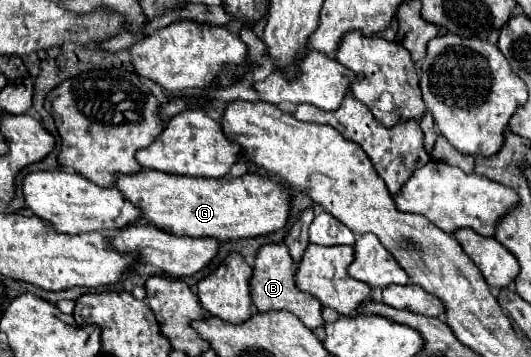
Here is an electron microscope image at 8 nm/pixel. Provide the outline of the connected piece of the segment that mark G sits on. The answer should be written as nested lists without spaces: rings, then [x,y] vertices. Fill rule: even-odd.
[[[140,170],[136,174],[120,174],[116,176],[116,188],[122,192],[126,200],[130,200],[140,212],[142,218],[164,230],[172,236],[194,236],[194,238],[216,238],[216,240],[236,240],[236,238],[252,238],[264,236],[280,230],[288,220],[288,192],[282,184],[272,182],[270,178],[262,178],[258,174],[244,174],[240,178],[224,176],[224,178],[188,178],[178,174],[166,174],[160,170]]]

